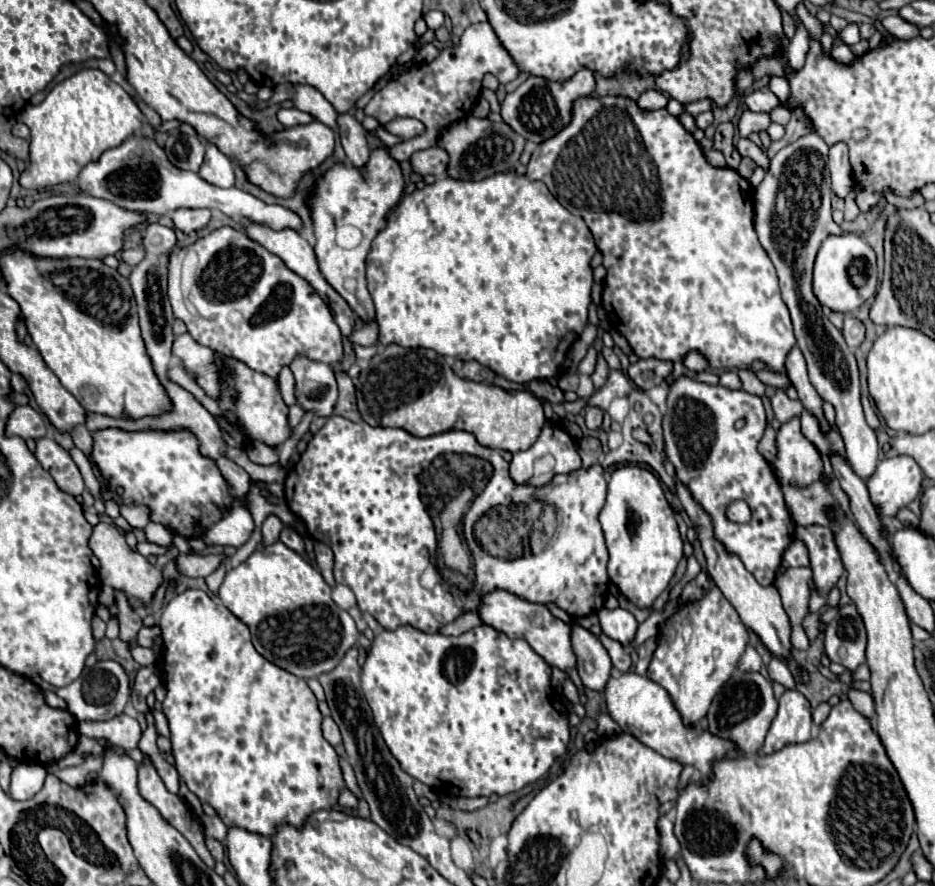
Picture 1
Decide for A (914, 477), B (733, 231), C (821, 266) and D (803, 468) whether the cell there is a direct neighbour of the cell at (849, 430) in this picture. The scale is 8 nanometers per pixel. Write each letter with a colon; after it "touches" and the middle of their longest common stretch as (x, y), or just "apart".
A: touches (875, 468)
B: touches (773, 267)
C: touches (813, 266)
D: apart

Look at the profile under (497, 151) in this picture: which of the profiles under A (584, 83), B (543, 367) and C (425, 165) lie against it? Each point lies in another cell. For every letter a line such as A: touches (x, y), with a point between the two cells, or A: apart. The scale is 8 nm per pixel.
A: touches (515, 132)
B: touches (479, 180)
C: touches (447, 157)

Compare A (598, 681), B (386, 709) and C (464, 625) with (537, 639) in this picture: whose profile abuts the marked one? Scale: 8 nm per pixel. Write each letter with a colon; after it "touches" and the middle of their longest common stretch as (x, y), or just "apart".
A: touches (571, 647)
B: touches (519, 638)
C: touches (479, 617)

